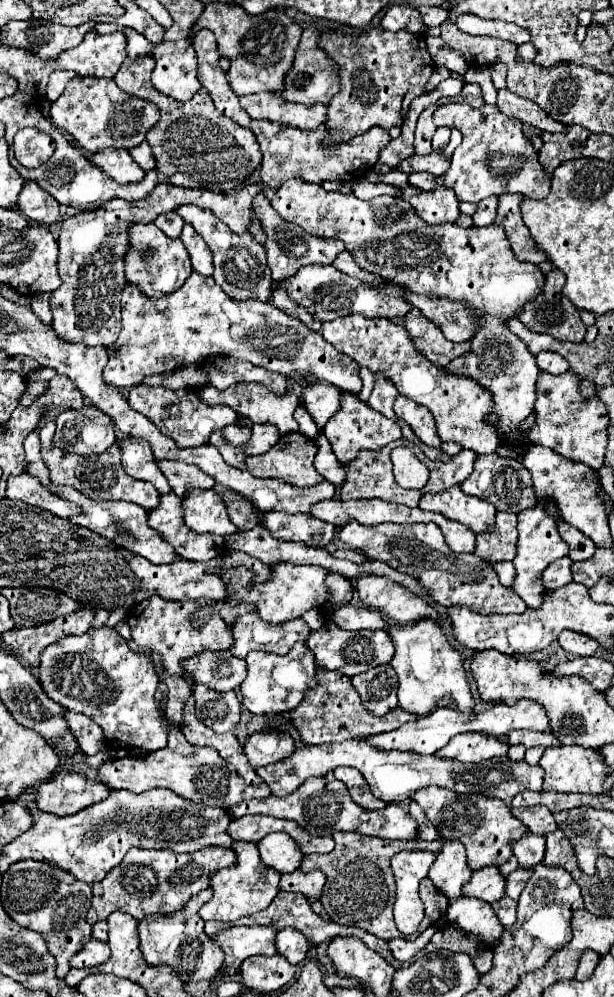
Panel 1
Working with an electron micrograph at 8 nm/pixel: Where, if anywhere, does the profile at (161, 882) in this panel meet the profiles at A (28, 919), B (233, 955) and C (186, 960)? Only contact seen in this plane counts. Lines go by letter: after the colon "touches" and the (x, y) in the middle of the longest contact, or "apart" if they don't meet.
A: touches (89, 907)
B: apart
C: touches (176, 910)

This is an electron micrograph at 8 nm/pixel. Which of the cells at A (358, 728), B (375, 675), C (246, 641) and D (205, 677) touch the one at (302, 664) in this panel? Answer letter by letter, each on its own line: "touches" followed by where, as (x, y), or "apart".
A: touches (307, 690)
B: apart
C: touches (275, 652)
D: touches (246, 673)

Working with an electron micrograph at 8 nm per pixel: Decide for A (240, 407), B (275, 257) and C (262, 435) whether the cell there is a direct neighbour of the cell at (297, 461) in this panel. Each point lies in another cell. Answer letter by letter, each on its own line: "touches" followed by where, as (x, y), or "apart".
A: touches (289, 433)
B: apart
C: touches (266, 450)

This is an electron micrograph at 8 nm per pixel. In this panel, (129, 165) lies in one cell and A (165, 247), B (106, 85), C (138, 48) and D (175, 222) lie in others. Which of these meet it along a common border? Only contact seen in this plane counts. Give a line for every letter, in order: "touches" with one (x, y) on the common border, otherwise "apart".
A: apart
B: touches (110, 147)
C: apart
D: apart

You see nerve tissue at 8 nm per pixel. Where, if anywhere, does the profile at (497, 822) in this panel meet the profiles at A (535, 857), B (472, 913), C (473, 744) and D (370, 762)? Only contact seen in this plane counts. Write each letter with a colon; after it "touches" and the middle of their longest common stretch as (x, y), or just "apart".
A: touches (515, 840)
B: apart
C: apart
D: touches (463, 792)

